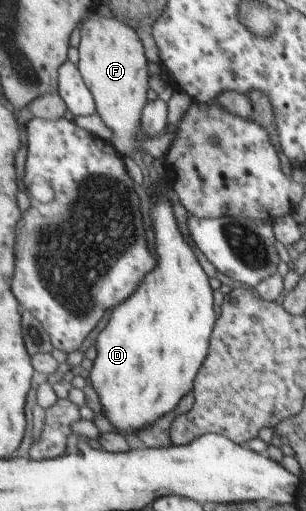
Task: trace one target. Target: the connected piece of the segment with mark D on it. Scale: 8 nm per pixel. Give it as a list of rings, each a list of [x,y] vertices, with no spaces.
[[[166,190],[154,206],[154,220],[158,256],[154,272],[144,280],[140,292],[136,292],[132,300],[128,298],[114,308],[105,329],[97,337],[97,357],[88,379],[106,410],[105,417],[120,435],[126,436],[134,436],[156,424],[164,414],[174,412],[182,398],[195,389],[195,381],[207,361],[210,338],[218,318],[210,278],[180,232]]]

